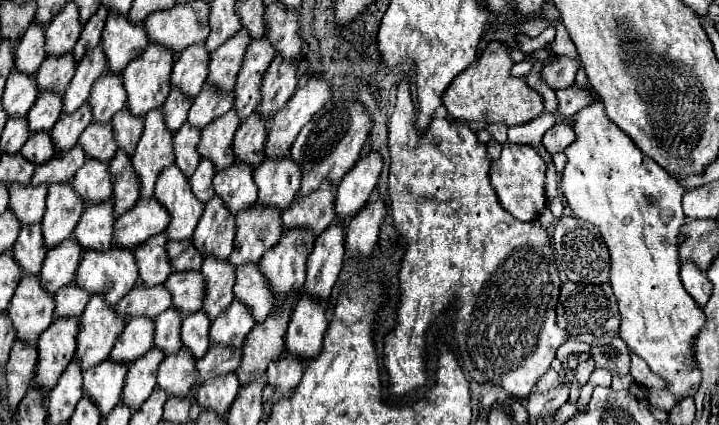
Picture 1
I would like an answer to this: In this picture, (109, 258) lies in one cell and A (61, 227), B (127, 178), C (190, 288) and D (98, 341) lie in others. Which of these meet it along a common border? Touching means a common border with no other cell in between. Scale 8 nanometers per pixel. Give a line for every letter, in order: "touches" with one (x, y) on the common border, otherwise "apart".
A: apart
B: apart
C: apart
D: touches (104, 298)

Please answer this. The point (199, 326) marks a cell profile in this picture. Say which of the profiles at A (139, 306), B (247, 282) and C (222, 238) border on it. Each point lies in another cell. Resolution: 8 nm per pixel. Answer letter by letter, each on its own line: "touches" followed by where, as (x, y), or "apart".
A: apart
B: apart
C: apart

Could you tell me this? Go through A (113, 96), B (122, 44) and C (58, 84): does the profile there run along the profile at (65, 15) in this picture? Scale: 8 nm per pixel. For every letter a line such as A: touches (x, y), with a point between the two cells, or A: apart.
A: apart
B: apart
C: touches (59, 55)

